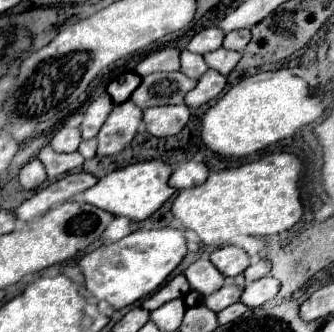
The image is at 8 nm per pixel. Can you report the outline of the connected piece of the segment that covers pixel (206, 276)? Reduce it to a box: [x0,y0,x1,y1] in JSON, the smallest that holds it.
[184,259,226,295]

